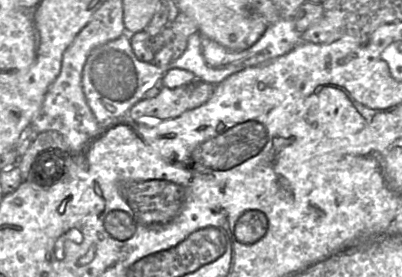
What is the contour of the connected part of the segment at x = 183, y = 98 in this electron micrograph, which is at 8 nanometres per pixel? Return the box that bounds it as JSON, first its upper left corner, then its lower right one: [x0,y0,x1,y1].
[127,80,215,120]

